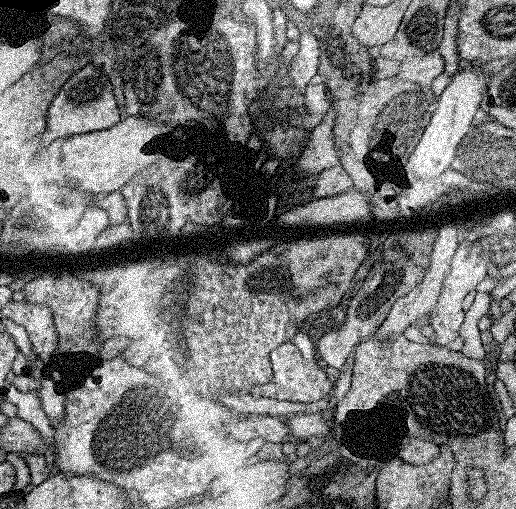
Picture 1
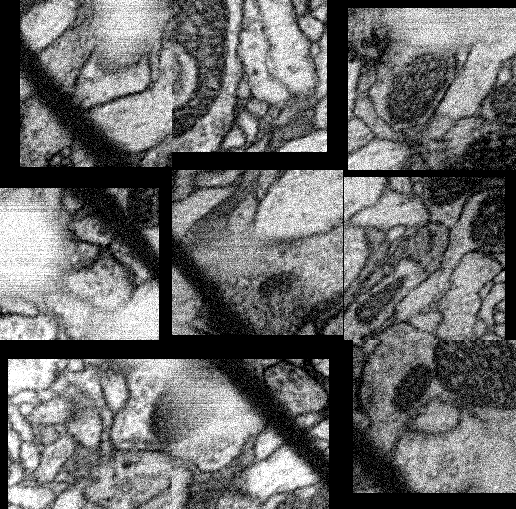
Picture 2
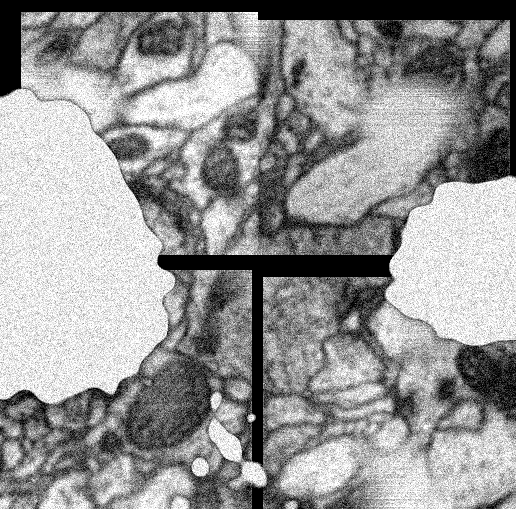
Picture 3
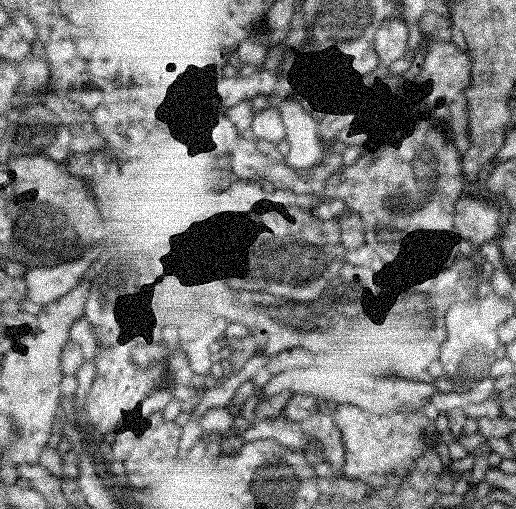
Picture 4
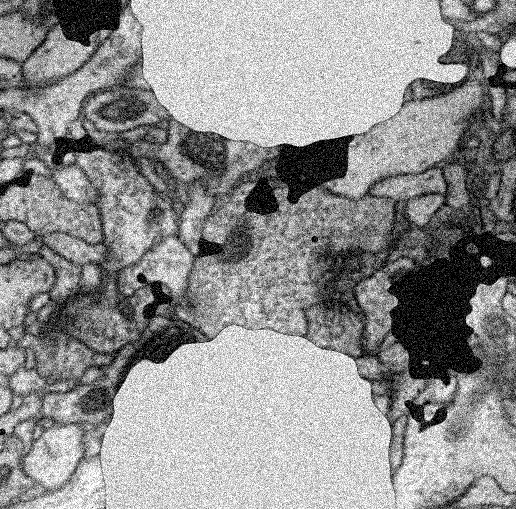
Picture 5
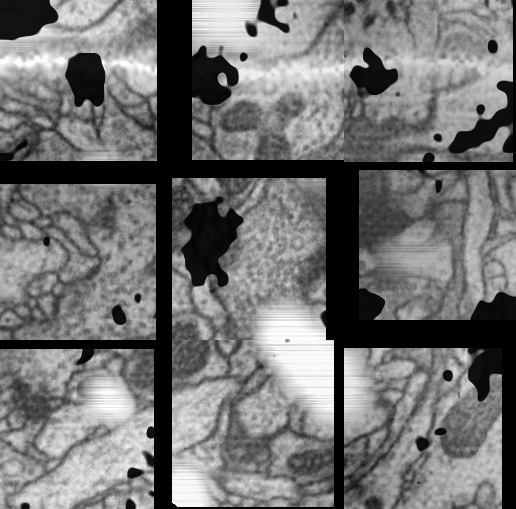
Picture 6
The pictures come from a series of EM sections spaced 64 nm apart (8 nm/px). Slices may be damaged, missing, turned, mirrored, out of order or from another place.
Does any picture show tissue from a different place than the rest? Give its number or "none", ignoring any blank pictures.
4

